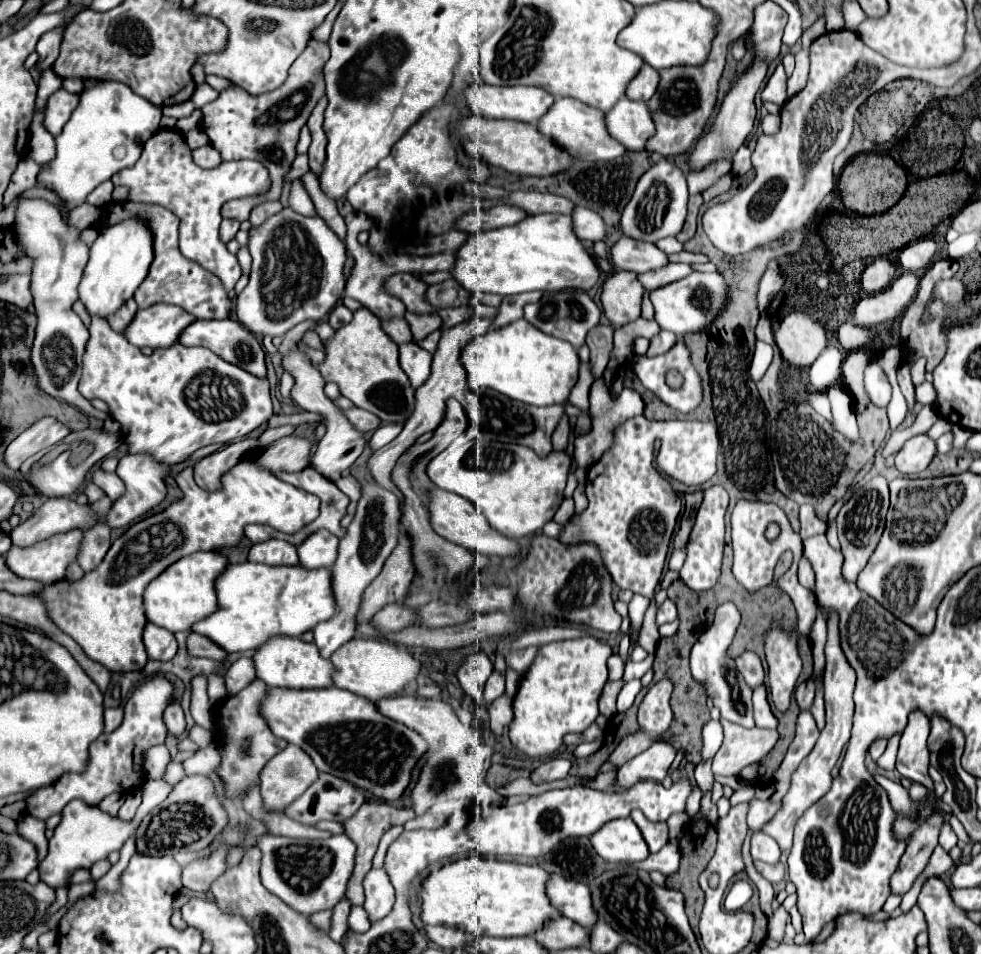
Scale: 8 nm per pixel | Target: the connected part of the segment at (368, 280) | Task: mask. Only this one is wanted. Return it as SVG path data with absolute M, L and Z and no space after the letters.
M351 212L345 216L345 224L347 224L347 238L345 238L345 246L347 252L353 256L355 264L351 270L351 276L347 280L345 286L345 296L359 300L365 308L369 308L375 316L379 318L389 318L389 316L403 316L405 314L405 304L401 304L399 298L391 296L385 290L385 282L389 280L389 276L393 276L393 272L419 272L419 274L427 274L427 272L437 272L437 270L451 270L453 262L455 262L455 254L451 252L441 252L441 254L433 254L433 256L405 256L405 254L391 254L387 258L379 258L375 254L371 254L371 250L367 246L361 246L357 242L357 234L363 228L369 228L367 224L373 224L365 214L361 212Z

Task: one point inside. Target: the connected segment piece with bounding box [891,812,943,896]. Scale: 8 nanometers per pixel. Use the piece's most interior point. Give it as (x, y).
(916, 856)

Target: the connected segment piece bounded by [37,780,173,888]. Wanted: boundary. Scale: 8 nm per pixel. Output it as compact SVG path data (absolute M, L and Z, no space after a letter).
M147 780L145 788L143 788L143 802L133 820L121 820L119 816L111 816L97 806L85 804L83 800L71 800L63 808L61 822L54 829L53 838L49 840L47 856L39 862L37 870L39 870L41 882L45 882L51 888L59 888L59 886L69 888L73 872L77 872L79 868L91 870L91 866L95 862L105 860L111 852L121 850L121 846L131 838L131 834L135 834L135 830L139 828L141 820L149 814L149 810L155 808L157 804L161 804L167 798L167 794L171 792L171 788L173 786L169 786L161 780Z

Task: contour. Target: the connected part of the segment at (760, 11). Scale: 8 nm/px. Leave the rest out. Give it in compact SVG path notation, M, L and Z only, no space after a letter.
M765 2L755 12L755 22L751 26L751 42L755 54L761 54L767 60L775 60L781 48L781 36L787 26L787 12L775 4Z

